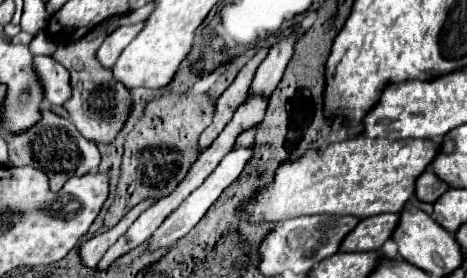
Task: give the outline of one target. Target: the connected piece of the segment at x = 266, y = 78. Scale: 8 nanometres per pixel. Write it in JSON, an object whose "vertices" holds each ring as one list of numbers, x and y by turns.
{"vertices":[[297,35,289,37,289,39,283,39,281,43,271,47,269,55,265,57,265,61,255,71,255,77,251,81,247,97,255,97,255,95,261,95,265,99,271,97,271,93,275,91,275,87,279,85,279,81,283,77,287,61,291,59,295,41,297,41]]}

